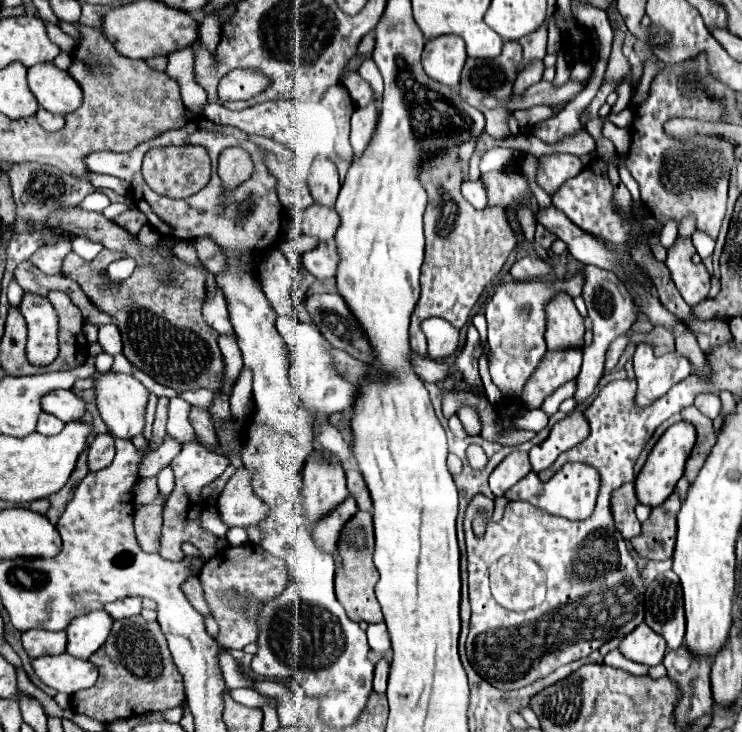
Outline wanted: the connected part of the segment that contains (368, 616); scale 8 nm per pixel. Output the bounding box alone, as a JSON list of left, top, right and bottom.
[336,510,382,624]

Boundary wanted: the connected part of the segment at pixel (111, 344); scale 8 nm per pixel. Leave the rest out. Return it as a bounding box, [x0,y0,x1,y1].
[98,322,122,354]

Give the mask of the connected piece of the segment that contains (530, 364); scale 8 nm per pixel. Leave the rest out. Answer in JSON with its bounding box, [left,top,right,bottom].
[486,276,580,400]

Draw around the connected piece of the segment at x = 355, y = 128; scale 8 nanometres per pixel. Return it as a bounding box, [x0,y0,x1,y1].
[350,104,378,156]

